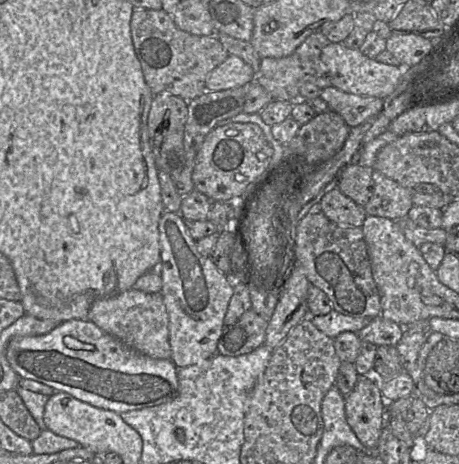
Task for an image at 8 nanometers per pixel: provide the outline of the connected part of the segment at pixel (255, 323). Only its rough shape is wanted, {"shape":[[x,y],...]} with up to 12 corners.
{"shape":[[252,308],[224,325],[217,353],[237,357],[264,344],[268,320]]}

